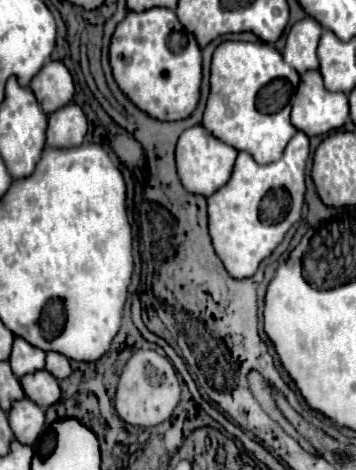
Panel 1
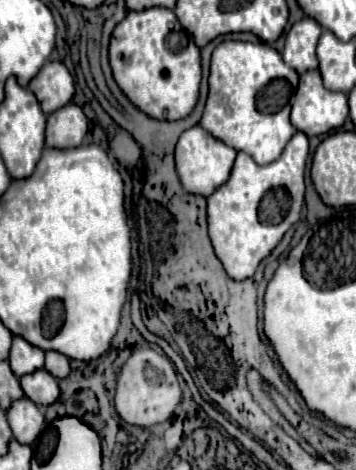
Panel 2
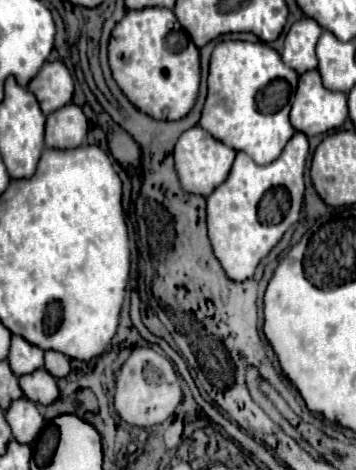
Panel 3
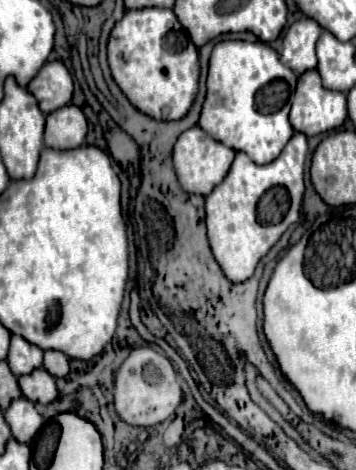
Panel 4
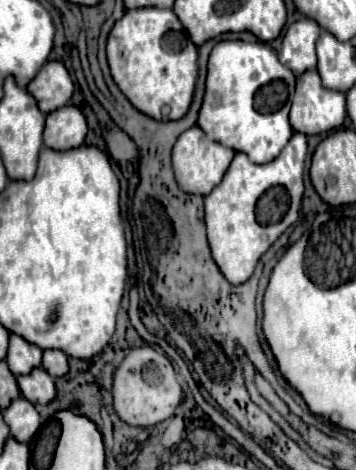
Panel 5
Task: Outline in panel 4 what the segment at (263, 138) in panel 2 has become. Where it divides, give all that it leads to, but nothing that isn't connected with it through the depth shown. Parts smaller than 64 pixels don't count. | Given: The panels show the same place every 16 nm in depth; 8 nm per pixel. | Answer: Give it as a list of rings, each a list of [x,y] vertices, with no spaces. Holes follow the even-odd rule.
[[[218,42],[210,56],[208,94],[198,126],[228,148],[246,152],[256,164],[268,164],[294,134],[288,114],[296,80],[298,76],[282,64],[278,52],[264,42]]]

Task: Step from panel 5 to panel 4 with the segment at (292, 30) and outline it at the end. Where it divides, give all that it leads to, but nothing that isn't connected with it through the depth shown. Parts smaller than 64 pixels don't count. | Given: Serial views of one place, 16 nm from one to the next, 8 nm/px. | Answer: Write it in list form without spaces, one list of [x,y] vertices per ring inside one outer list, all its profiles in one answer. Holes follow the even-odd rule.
[[[302,18],[294,22],[286,36],[284,36],[284,48],[280,54],[280,60],[292,68],[298,76],[306,70],[314,70],[318,66],[316,60],[316,42],[322,34],[322,28],[312,18]]]

